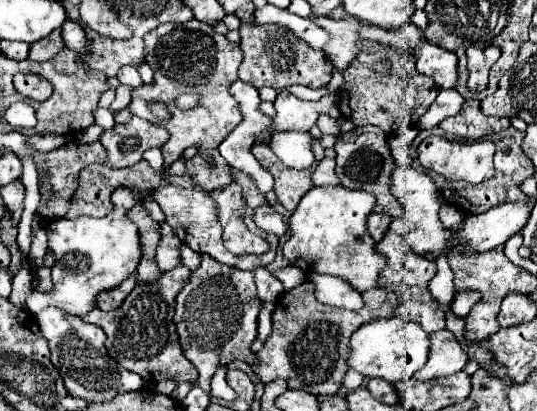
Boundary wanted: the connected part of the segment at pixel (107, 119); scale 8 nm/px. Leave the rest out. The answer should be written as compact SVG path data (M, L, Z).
M97 107L97 111L95 111L95 123L99 127L103 127L103 129L111 129L115 125L113 113L109 109L105 109L105 107Z

